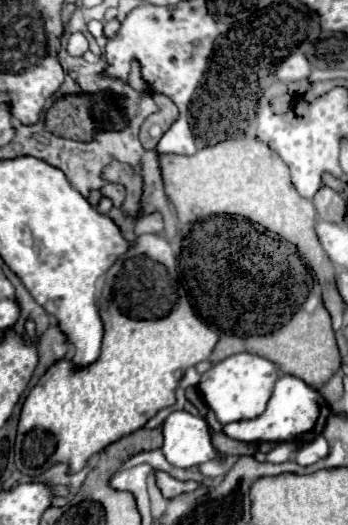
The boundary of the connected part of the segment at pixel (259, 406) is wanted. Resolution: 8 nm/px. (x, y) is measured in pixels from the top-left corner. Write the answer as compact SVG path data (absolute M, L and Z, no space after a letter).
M239 353L227 357L225 361L213 365L207 373L203 373L199 391L203 393L205 403L215 411L219 423L227 425L233 421L255 419L257 415L261 415L273 393L277 377L277 367L271 361L253 353Z

